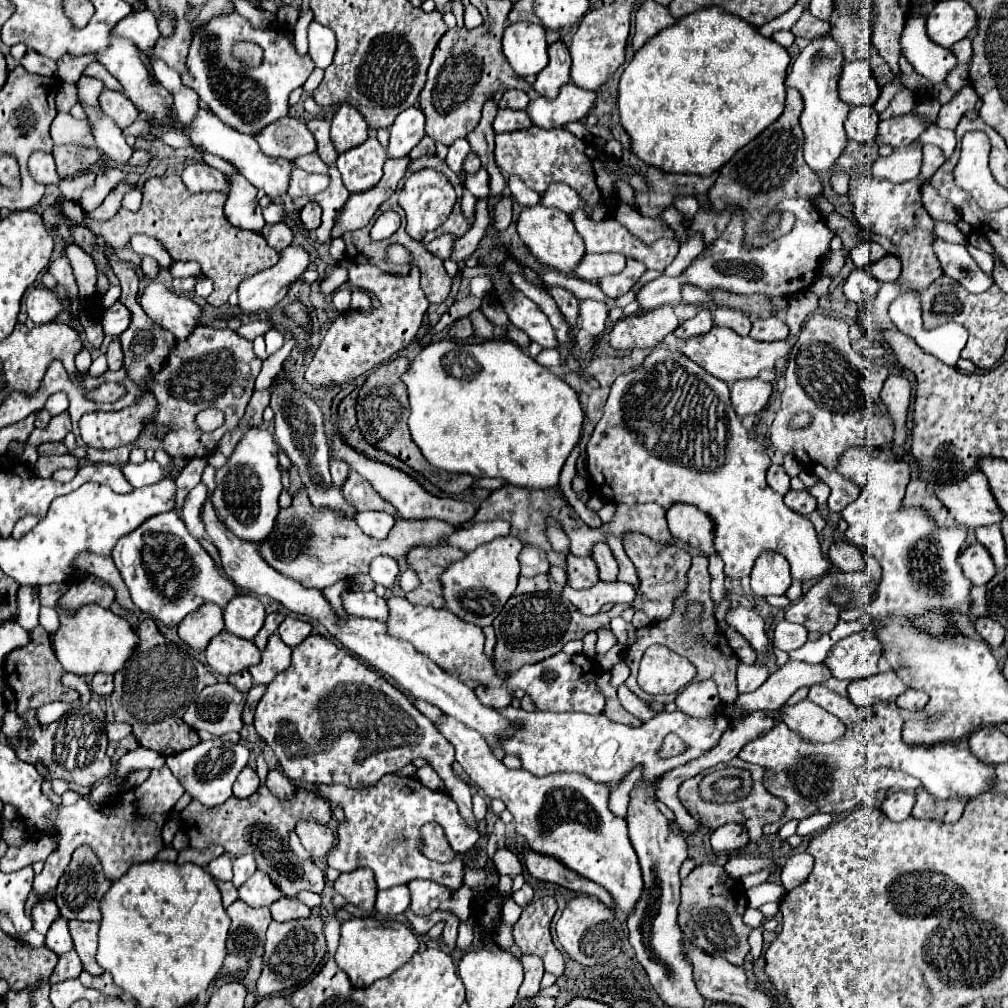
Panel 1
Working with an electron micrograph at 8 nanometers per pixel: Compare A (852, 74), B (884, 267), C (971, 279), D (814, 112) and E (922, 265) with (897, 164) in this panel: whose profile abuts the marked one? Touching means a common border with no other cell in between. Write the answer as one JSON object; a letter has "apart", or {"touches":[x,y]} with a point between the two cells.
{"A":"apart","B":"apart","C":"apart","D":"apart","E":{"touches":[907,181]}}

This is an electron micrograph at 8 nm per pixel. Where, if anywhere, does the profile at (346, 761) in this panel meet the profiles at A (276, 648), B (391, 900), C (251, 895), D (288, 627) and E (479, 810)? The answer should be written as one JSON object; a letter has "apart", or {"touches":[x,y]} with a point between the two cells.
{"A":{"touches":[285,669]},"B":"apart","C":"apart","D":{"touches":[301,641]},"E":{"touches":[471,808]}}

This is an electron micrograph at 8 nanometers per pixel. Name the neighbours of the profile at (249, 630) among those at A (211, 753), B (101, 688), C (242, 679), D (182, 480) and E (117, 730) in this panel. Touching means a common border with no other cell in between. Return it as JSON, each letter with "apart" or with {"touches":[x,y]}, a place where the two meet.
{"A":"apart","B":"apart","C":"apart","D":"apart","E":"apart"}

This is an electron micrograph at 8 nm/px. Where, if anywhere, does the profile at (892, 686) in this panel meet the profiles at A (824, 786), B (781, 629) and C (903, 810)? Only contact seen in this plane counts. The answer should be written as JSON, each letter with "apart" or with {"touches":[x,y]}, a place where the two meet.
{"A":{"touches":[868,707]},"B":"apart","C":"apart"}

